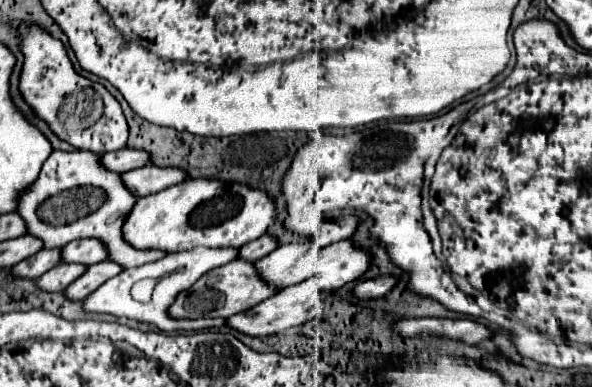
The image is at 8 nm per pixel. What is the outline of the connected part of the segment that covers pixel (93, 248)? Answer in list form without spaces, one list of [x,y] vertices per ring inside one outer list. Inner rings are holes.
[[[77,239],[63,247],[61,259],[65,263],[93,265],[109,259],[109,255],[105,251],[105,243],[99,243],[99,239]]]

